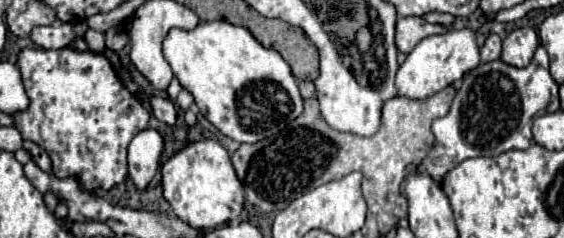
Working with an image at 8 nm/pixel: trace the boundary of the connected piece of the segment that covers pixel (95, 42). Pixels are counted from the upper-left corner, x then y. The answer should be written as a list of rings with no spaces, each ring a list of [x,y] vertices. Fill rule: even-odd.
[[[86,30],[86,42],[90,46],[92,52],[102,52],[104,50],[104,34],[96,32],[96,30]]]

